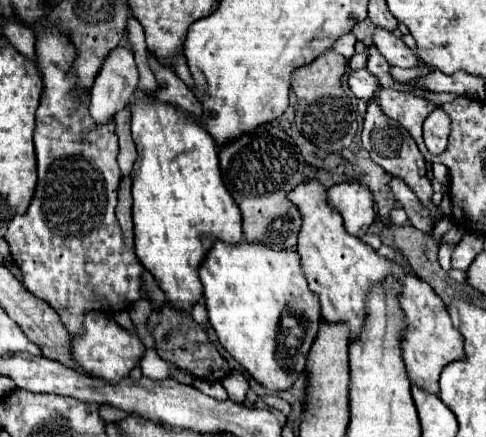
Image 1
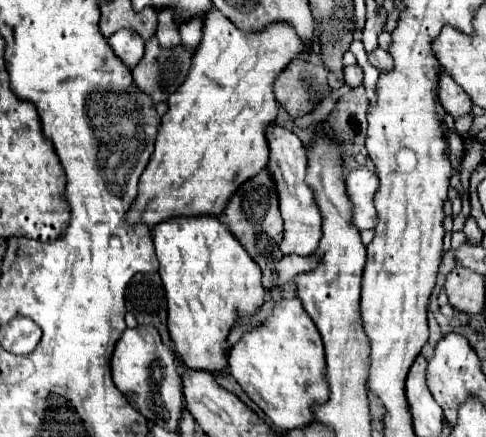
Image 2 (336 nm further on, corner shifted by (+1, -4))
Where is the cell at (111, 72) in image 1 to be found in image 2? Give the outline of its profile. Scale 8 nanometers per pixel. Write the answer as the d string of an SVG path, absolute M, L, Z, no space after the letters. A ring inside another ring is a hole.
M118 30L108 38L110 48L128 70L134 70L144 56L144 40L130 30Z

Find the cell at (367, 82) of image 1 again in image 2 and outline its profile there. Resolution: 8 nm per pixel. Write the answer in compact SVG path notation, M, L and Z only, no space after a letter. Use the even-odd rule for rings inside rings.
M358 64L346 66L346 68L344 68L344 80L346 80L346 84L352 86L352 88L360 86L360 84L362 84L362 68L360 68Z

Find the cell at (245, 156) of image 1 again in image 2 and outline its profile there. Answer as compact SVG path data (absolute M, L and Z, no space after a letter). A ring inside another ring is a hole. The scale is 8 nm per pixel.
M264 168L260 174L252 176L240 188L234 192L234 196L228 200L226 208L220 214L222 222L228 224L228 228L234 232L234 236L240 240L240 244L246 248L246 252L252 256L252 260L260 266L262 270L262 284L266 288L266 294L272 292L276 284L276 272L274 272L274 262L280 260L284 254L280 252L280 242L282 242L282 218L278 210L278 192L276 192L276 182L274 176L270 174L268 168Z

